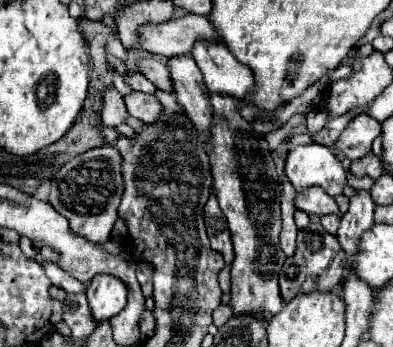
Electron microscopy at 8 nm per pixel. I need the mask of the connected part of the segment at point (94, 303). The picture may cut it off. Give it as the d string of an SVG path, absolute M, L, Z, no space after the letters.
M100 274L86 288L88 304L92 310L92 318L96 322L106 322L116 316L126 306L126 286L114 276Z

